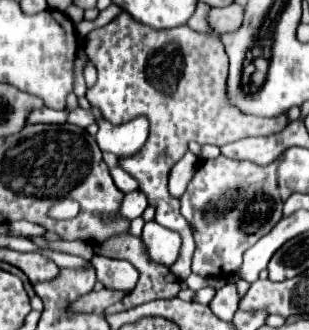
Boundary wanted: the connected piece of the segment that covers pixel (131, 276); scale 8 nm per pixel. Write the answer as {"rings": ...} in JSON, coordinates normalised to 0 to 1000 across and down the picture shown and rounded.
{"rings":[[[301,773],[294,797],[314,815],[314,845],[333,858],[340,876],[398,882],[398,888],[437,876],[450,827],[424,797],[385,785],[346,785],[333,773]]]}

